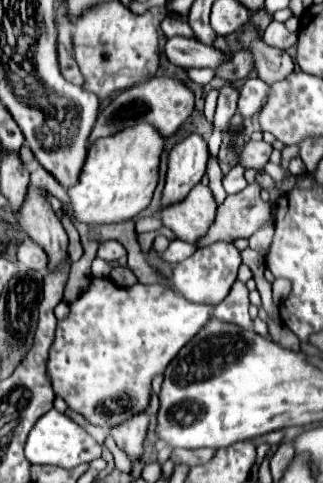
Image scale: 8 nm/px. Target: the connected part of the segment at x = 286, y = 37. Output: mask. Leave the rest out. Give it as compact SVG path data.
M272 21L264 31L262 39L266 41L268 45L274 45L274 47L286 51L288 47L292 47L292 45L296 43L298 35L296 35L296 33L290 33L282 23Z

